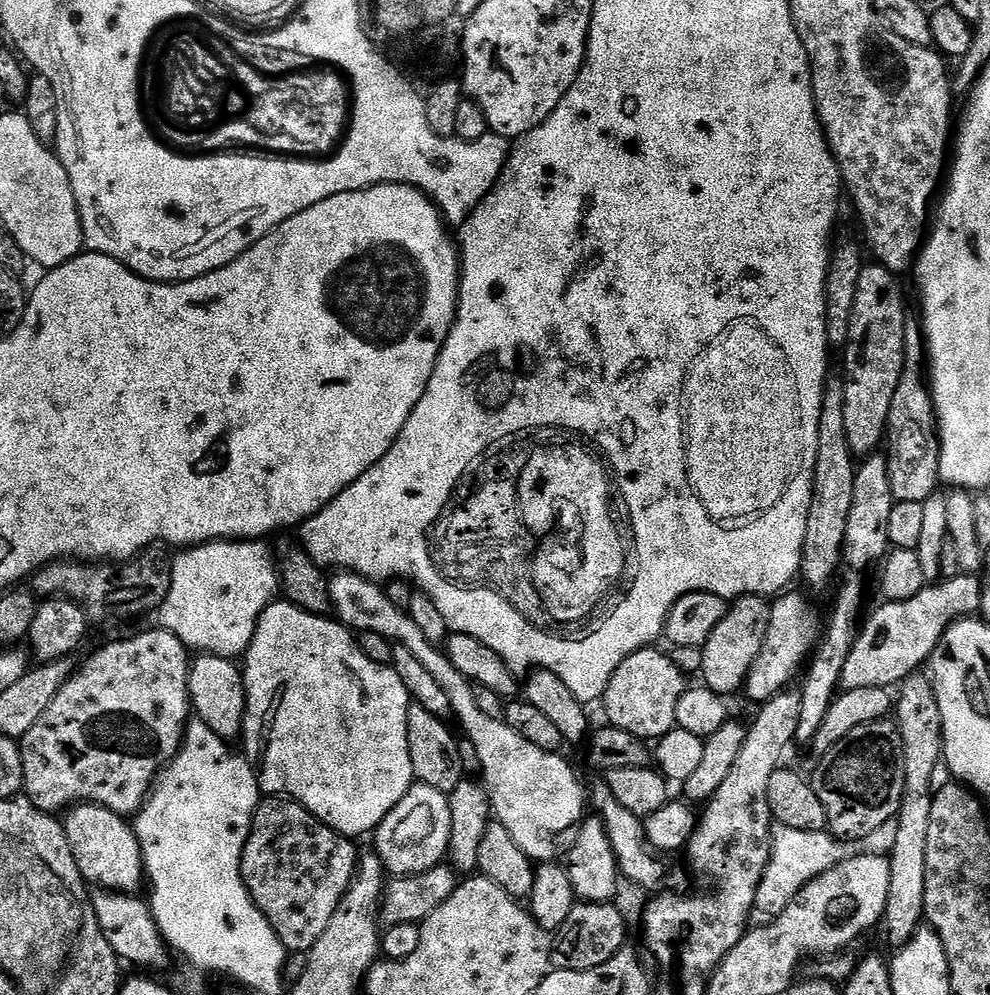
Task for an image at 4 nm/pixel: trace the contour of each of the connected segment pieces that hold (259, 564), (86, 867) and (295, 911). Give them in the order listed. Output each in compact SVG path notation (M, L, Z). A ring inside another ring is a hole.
M214 540L210 544L198 544L191 548L185 548L172 561L172 581L170 582L170 594L166 594L166 602L162 602L162 606L158 609L159 627L165 628L170 634L174 634L182 641L190 650L195 650L200 654L209 656L227 656L229 658L243 657L247 652L250 642L254 638L254 630L256 629L256 620L268 609L269 604L277 599L278 593L281 591L280 578L276 574L276 561L273 553L270 551L269 545L260 540Z
M87 802L67 809L63 817L64 833L80 875L89 885L110 892L139 893L145 883L144 859L135 827L125 817L103 808L101 804Z
M286 796L261 799L252 819L252 829L244 847L240 869L252 900L258 910L262 910L274 934L278 934L289 953L307 954L314 942L318 942L322 930L326 930L330 918L334 918L338 902L342 902L350 882L356 877L358 848L352 844L355 843L349 837L326 826L317 816L306 811L297 800L290 800Z

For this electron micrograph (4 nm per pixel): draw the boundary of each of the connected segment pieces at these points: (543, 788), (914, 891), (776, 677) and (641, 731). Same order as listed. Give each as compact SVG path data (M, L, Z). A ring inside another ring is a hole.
M347 570L335 574L334 578L329 579L328 587L335 617L350 630L359 633L382 634L387 640L394 641L397 645L407 648L420 661L424 669L436 680L441 690L446 693L448 702L450 702L451 713L454 718L457 718L464 732L462 734L465 739L471 741L475 746L475 750L478 751L480 776L488 794L491 811L495 819L502 822L502 826L509 831L518 848L534 862L555 861L557 859L558 836L568 829L571 831L583 819L586 812L586 790L585 788L583 790L573 768L562 758L563 755L541 750L538 746L531 745L530 742L526 741L526 738L519 737L503 720L487 717L474 700L473 683L454 667L446 653L437 645L432 645L426 640L422 630L410 618L407 611L398 607L390 598L386 597L384 589L379 583Z
M916 673L899 687L896 725L903 742L904 792L897 812L898 833L888 856L890 862L890 894L886 894L886 910L882 929L888 935L892 950L907 946L925 923L926 906L926 845L934 789L934 770L943 761L944 731L937 696L931 679Z
M785 591L771 601L770 630L766 630L766 642L762 642L762 650L744 681L743 691L748 692L749 698L756 700L757 705L765 704L781 690L787 689L791 685L788 683L805 671L806 661L813 655L822 636L822 616L808 608L806 597L792 591Z
M649 646L632 652L614 670L614 674L608 679L608 685L602 697L604 712L608 715L607 723L618 730L626 730L626 734L634 734L639 740L655 742L661 740L665 734L677 727L675 711L678 700L682 698L686 689L686 673L674 664L667 651L659 652L659 647Z

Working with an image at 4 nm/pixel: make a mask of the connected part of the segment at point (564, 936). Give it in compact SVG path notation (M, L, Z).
M612 902L575 903L564 924L553 935L551 964L555 971L596 969L625 947L626 924L615 906Z

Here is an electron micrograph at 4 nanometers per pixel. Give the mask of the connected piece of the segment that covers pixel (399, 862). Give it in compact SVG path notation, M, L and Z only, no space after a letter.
M413 783L412 789L386 814L374 833L374 851L392 876L409 876L425 872L441 863L448 855L451 814L448 797L434 786Z

